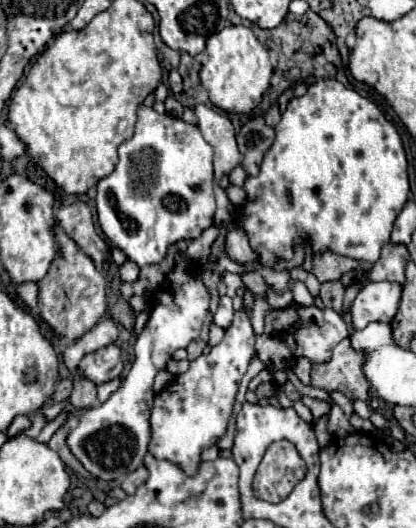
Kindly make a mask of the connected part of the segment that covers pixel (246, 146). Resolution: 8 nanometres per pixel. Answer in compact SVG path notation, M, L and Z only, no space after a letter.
M255 117L253 121L245 123L239 129L237 143L239 143L241 153L245 155L241 165L247 171L247 175L259 173L259 165L263 161L263 155L271 147L273 139L275 139L275 131L265 125L263 117Z

